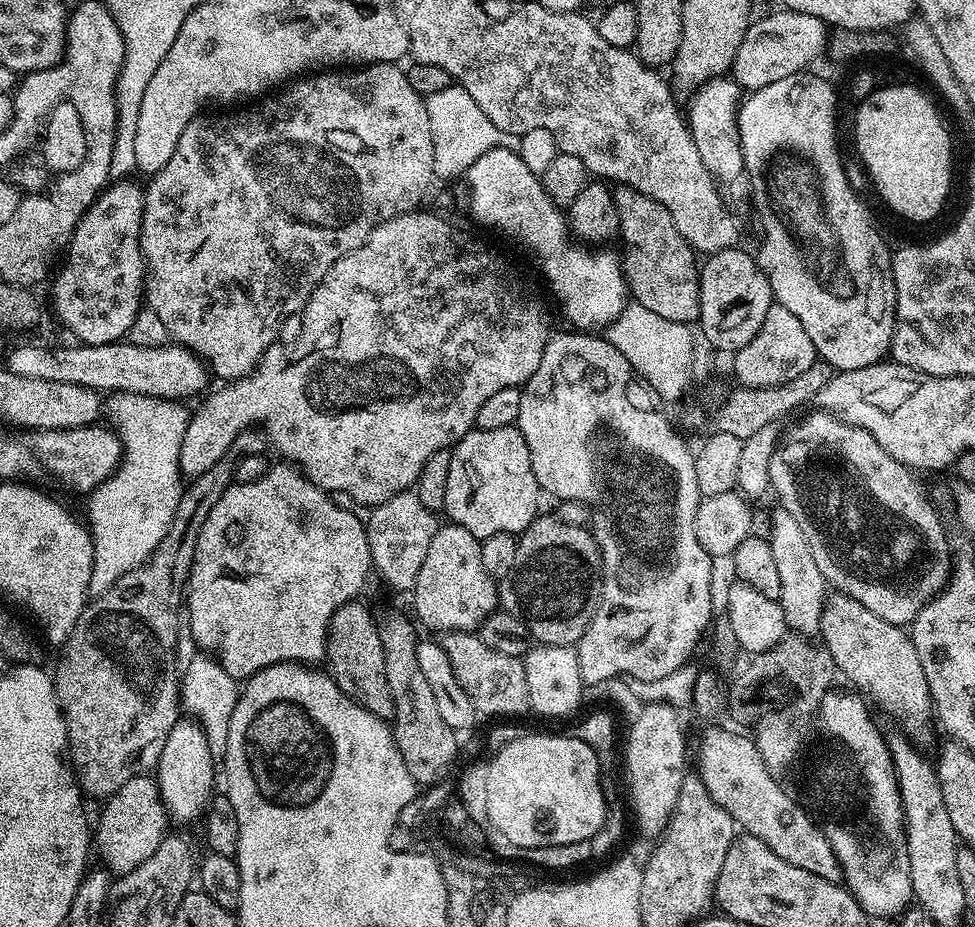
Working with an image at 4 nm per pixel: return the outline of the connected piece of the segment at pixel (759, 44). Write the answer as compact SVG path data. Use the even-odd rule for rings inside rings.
M778 8L778 11L762 19L759 17L749 25L742 45L735 52L731 77L741 89L756 91L781 78L805 71L810 62L825 53L829 33L829 27L813 15Z

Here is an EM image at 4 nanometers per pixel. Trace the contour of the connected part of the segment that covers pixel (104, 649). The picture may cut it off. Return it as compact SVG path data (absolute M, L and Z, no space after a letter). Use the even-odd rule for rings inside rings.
M225 458L214 462L210 470L193 477L187 481L186 487L180 493L180 501L174 514L174 522L170 530L166 530L166 538L162 538L160 549L154 553L142 566L130 570L130 574L122 574L118 582L114 582L95 598L89 599L85 603L82 614L76 616L74 630L68 633L68 639L63 641L64 661L60 664L60 673L55 673L54 683L56 685L56 697L60 699L60 712L64 715L66 730L68 731L68 754L72 762L72 767L76 773L76 778L80 782L81 789L89 797L100 796L107 798L114 795L130 778L151 773L156 767L158 758L162 758L162 746L166 746L166 738L170 738L170 730L174 730L176 721L181 719L182 705L180 702L180 679L178 675L178 661L176 657L176 642L182 627L182 601L185 599L186 581L189 572L192 571L192 560L196 557L196 547L198 546L198 534L202 534L202 522L210 518L210 510L218 506L218 498L226 494L226 490L234 483L236 475L236 460Z

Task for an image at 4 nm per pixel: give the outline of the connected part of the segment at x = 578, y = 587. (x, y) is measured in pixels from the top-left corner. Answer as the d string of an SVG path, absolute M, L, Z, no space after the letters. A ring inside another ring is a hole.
M537 515L525 532L519 533L514 554L514 566L498 584L498 604L503 611L514 614L530 630L537 645L549 644L563 648L579 644L586 626L590 626L596 612L600 587L600 551L587 527L567 524L552 516Z

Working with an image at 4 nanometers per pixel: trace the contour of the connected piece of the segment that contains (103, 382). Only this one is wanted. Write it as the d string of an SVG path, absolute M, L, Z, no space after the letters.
M127 342L80 344L75 347L52 349L39 348L36 344L24 344L9 354L6 368L9 372L20 374L22 378L70 382L94 388L101 394L133 392L177 402L183 401L183 396L199 397L209 387L207 384L208 380L210 381L210 373L204 361L190 349L181 348L175 342L163 344L160 348L143 348Z

